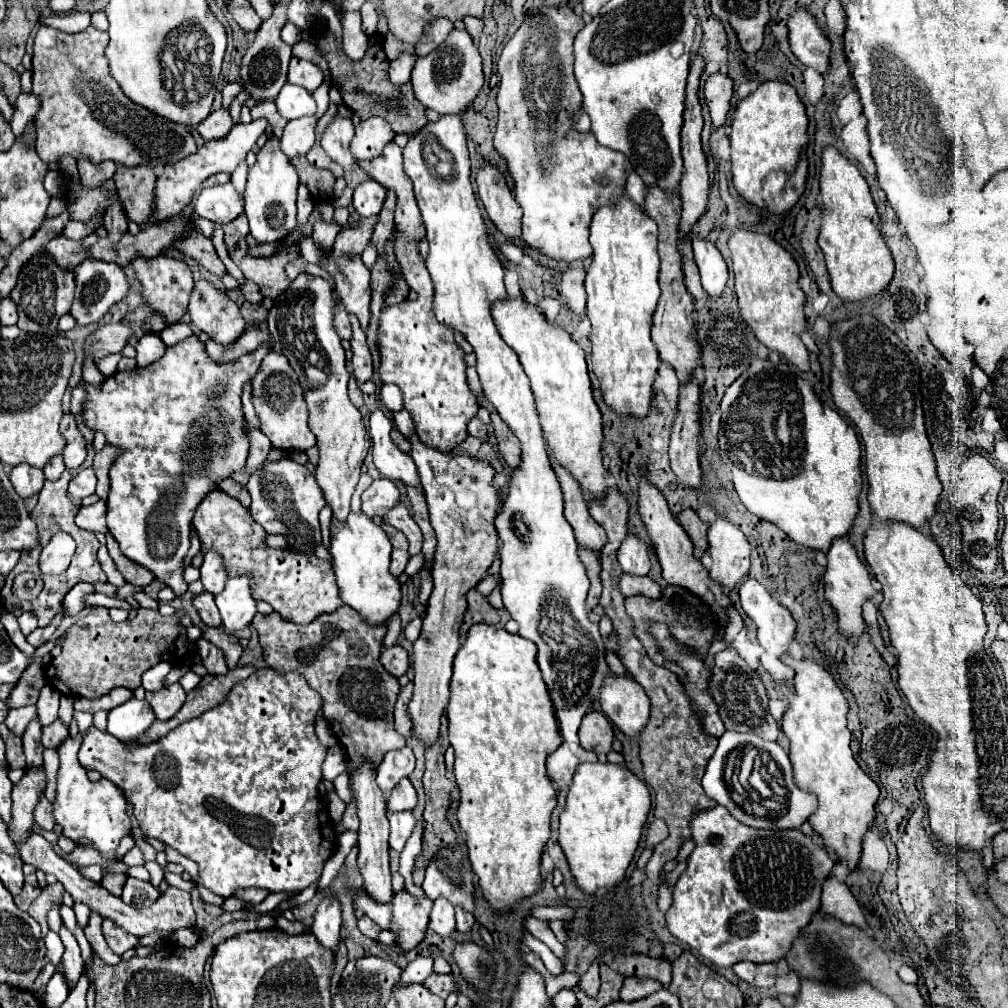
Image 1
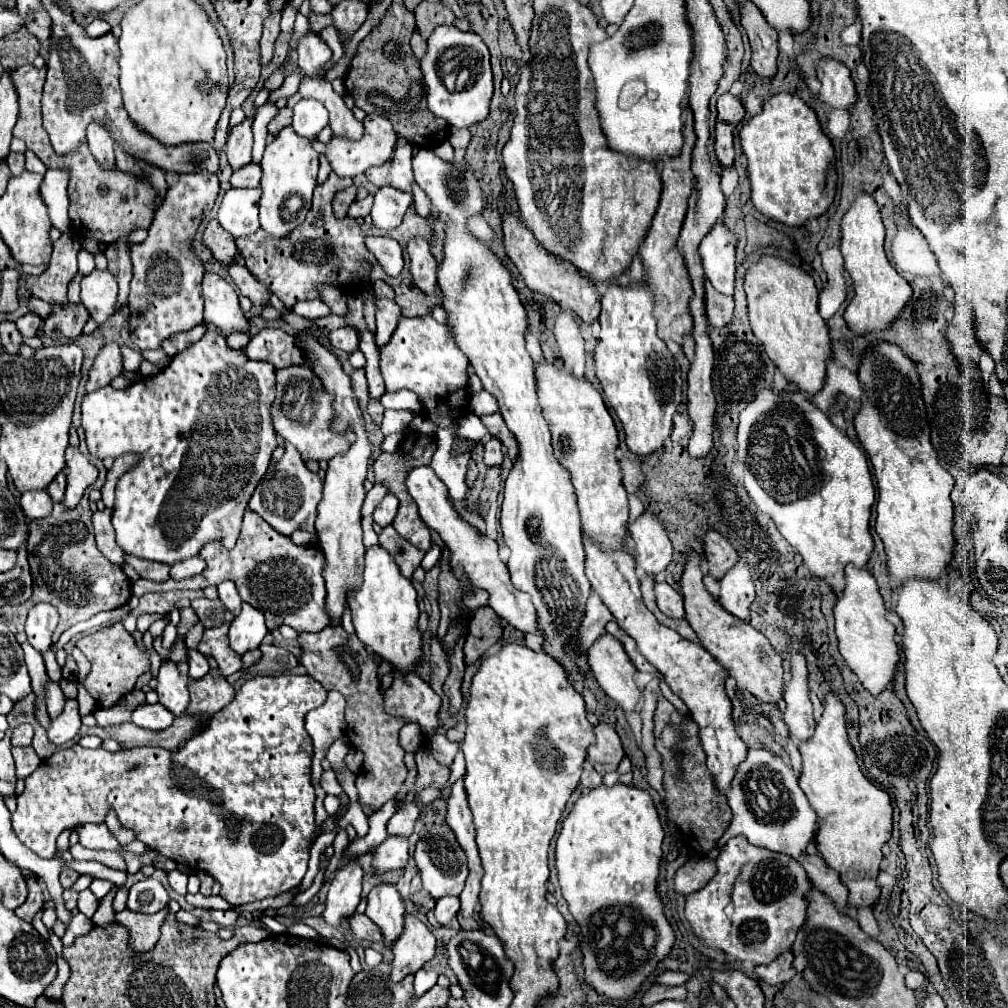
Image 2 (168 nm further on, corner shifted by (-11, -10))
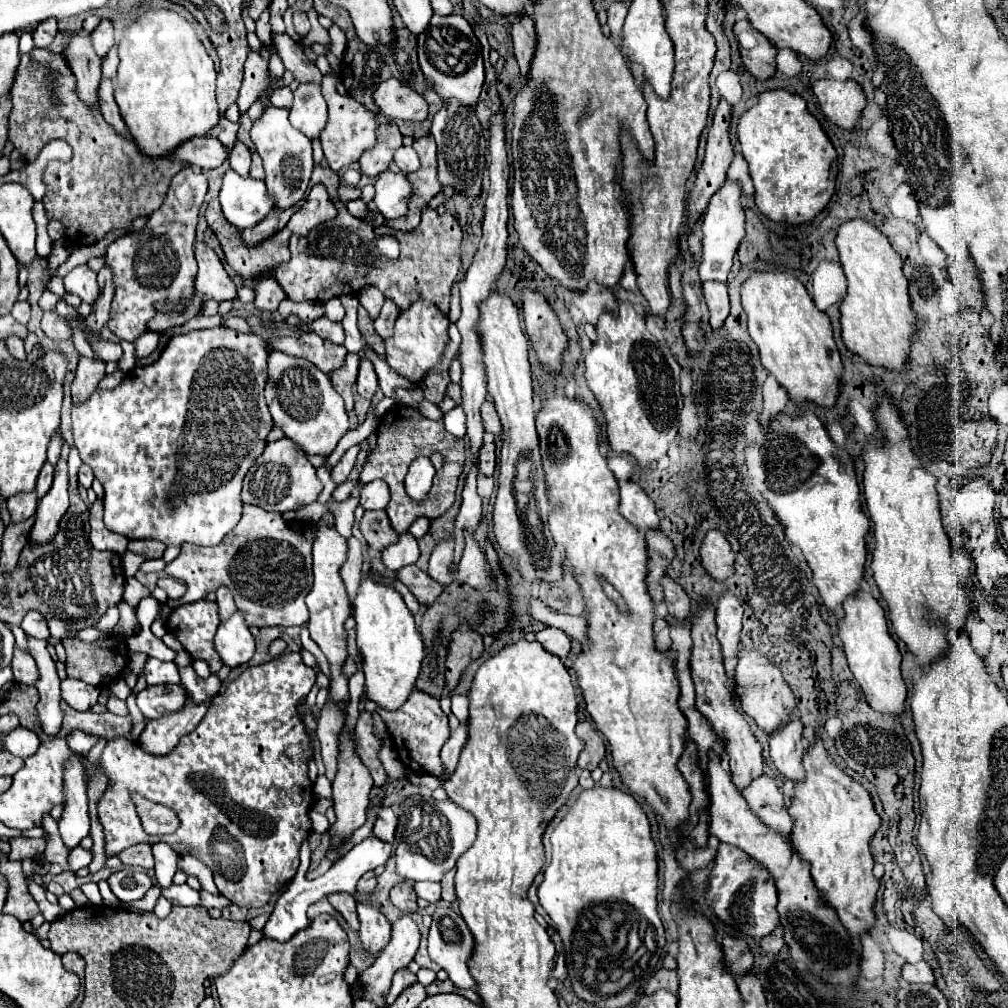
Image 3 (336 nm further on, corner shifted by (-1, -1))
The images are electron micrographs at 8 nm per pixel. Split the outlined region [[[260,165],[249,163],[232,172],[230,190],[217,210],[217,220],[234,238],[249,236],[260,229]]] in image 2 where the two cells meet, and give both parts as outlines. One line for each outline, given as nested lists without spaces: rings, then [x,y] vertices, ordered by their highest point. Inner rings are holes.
[[[249,163],[232,172],[230,186],[238,187],[260,187],[262,171],[260,165]]]
[[[232,187],[225,192],[217,220],[234,238],[249,236],[260,229],[260,187]]]

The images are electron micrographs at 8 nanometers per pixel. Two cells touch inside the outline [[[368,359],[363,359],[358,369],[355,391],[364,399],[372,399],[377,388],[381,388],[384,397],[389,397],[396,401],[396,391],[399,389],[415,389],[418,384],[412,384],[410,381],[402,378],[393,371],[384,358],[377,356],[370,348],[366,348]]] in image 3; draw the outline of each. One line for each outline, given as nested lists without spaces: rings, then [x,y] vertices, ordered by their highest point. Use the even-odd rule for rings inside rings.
[[[366,348],[366,355],[368,360],[373,363],[375,368],[375,374],[377,375],[379,386],[384,393],[384,397],[389,397],[396,401],[396,391],[399,389],[415,389],[418,384],[412,384],[410,381],[402,378],[402,375],[398,375],[397,372],[393,371],[389,364],[384,361],[384,358],[377,356],[377,353],[373,352],[370,348]]]
[[[363,359],[360,364],[355,391],[359,394],[359,396],[370,400],[379,386],[378,378],[375,374],[375,368],[371,361]]]

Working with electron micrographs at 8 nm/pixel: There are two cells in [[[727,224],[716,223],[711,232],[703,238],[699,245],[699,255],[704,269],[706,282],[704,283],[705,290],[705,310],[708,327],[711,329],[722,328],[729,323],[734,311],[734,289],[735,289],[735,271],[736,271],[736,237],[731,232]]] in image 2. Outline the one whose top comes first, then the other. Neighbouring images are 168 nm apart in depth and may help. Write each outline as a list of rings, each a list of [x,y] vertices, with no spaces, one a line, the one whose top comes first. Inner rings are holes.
[[[716,223],[711,232],[699,245],[699,255],[706,281],[713,284],[715,290],[733,297],[736,271],[736,237],[727,224]]]
[[[709,281],[704,283],[704,290],[708,327],[711,329],[722,328],[722,326],[731,323],[734,311],[734,298],[715,290],[713,284]]]

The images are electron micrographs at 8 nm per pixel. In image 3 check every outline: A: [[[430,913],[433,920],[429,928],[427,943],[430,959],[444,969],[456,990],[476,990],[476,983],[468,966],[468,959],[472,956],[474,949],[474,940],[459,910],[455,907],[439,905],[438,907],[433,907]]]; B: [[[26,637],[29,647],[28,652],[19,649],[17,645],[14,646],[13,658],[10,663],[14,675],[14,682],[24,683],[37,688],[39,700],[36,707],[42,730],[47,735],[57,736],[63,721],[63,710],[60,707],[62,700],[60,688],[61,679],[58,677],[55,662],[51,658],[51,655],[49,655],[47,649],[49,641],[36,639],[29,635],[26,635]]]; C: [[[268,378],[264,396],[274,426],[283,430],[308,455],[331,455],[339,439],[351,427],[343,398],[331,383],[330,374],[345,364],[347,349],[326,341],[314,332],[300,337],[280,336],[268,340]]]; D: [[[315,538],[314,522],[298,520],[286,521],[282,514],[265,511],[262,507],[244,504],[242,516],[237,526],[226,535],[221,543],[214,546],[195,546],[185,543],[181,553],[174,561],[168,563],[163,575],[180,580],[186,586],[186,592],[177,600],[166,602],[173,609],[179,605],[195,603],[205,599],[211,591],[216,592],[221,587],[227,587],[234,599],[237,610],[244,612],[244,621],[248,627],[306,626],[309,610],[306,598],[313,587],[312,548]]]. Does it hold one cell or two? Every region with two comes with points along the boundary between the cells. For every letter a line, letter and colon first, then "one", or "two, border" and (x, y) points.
A: one
B: two, border (28, 652), (34, 660), (38, 671), (38, 677), (34, 682), (34, 686)
C: two, border (270, 350), (274, 348), (287, 354), (306, 358), (329, 374)
D: one

